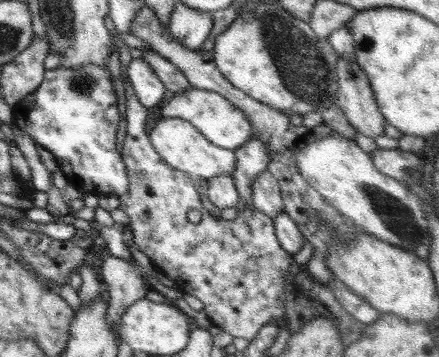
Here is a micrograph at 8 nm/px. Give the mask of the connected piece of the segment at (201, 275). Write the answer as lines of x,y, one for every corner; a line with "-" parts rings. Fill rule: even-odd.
127,72
124,88
128,126
124,143
121,144
121,157
127,169
129,191
119,198
118,208
130,217
129,226
134,235
132,243
160,273
174,281
178,290
200,299
204,304
203,310
212,323
233,337
243,337
248,341
254,339
262,326
276,322
276,319
285,314
284,280
290,273
293,256
282,249
275,234
273,219
256,208
246,207
237,213
235,220
223,220
206,211
202,197
196,192
197,180
166,163
151,145
146,133
148,108
138,101
-
191,209
200,213
199,223
188,220
187,213

